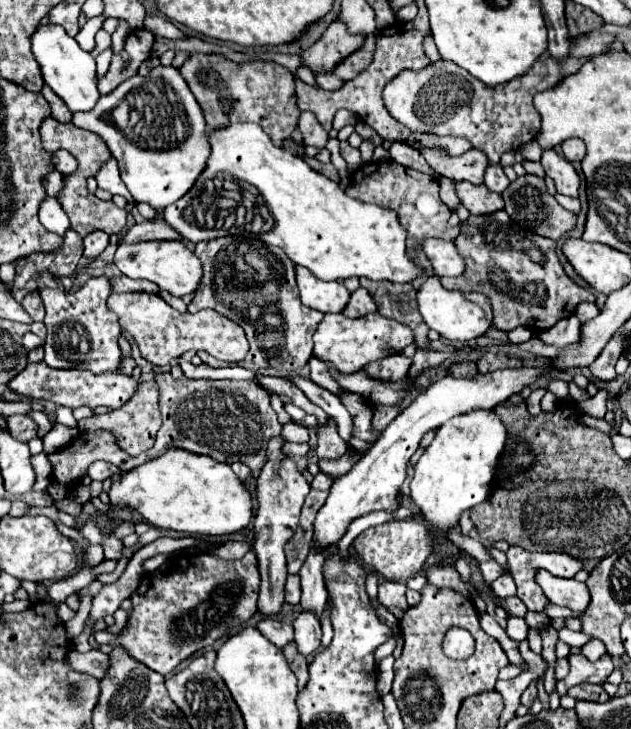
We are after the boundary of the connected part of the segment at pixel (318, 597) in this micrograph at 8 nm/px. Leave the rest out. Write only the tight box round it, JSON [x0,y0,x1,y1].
[298,549,330,621]

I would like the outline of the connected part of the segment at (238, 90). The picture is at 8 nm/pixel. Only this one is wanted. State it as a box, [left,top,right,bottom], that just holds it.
[180,55,300,145]

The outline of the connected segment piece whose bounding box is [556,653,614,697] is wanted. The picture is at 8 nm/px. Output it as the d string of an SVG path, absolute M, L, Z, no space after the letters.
M606 653L598 661L588 661L584 655L570 655L570 673L556 683L556 691L560 697L566 695L566 691L580 683L596 683L604 685L608 675L614 671L612 657Z

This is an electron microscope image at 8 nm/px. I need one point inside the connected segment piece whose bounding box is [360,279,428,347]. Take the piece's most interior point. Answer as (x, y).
(398, 302)

